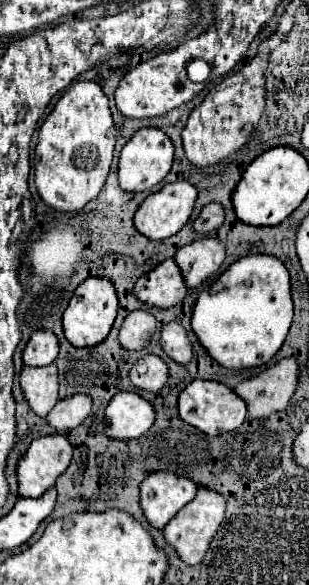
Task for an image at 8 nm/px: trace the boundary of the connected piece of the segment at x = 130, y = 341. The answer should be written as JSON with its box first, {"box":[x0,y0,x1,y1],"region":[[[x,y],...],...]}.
{"box":[119,310,155,350],"region":[[[135,310],[123,320],[119,330],[119,344],[123,344],[125,350],[143,350],[147,348],[155,330],[155,318],[145,310]]]}

